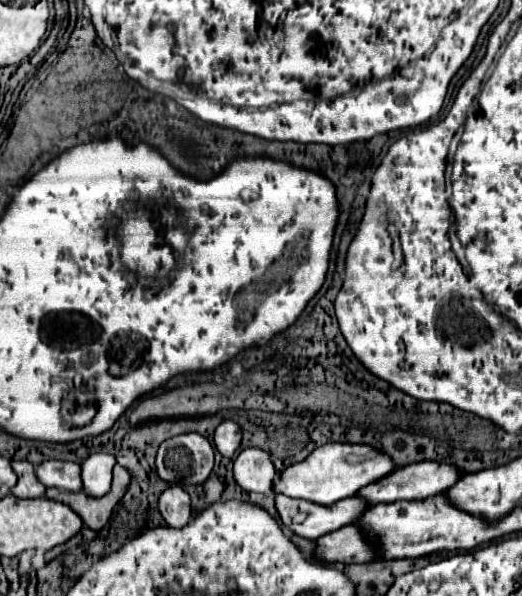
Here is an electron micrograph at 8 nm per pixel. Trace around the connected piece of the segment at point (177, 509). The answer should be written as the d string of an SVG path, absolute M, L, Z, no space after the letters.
M181 486L167 488L159 498L159 512L171 528L181 528L191 520L191 500Z

